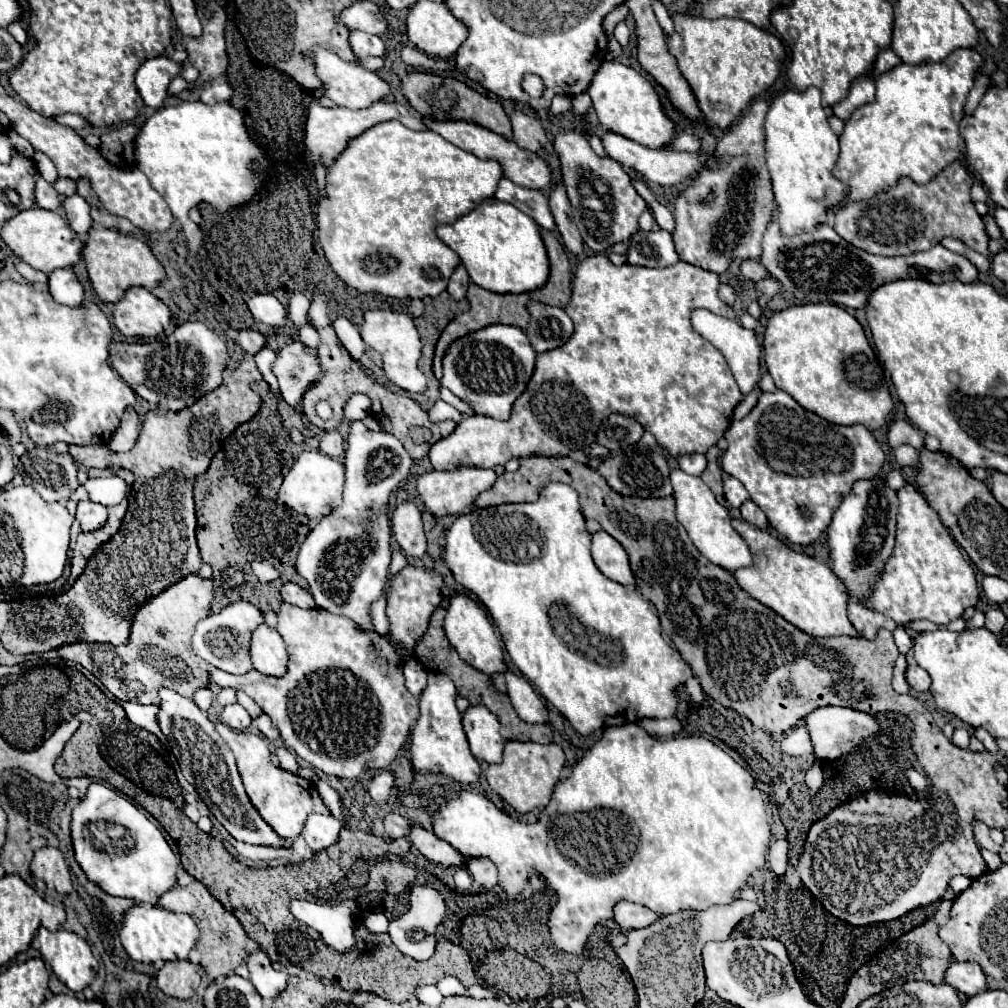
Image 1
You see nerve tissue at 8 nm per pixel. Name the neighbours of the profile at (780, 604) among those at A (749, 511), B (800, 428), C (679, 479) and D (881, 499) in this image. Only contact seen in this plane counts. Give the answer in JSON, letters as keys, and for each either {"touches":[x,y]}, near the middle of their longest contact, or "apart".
{"A":{"touches":[748,522]},"B":{"touches":[779,536]},"C":{"touches":[746,544]},"D":{"touches":[840,580]}}

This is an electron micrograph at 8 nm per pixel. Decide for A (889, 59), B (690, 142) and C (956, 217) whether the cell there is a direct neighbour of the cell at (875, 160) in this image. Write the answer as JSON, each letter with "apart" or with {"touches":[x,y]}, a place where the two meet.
{"A":{"touches":[888,69]},"B":"apart","C":{"touches":[898,179]}}

